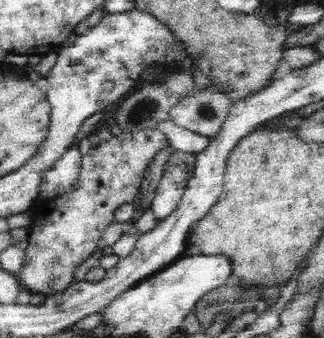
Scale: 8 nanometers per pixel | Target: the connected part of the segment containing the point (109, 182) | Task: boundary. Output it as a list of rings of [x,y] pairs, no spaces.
[[[157,129],[132,130],[131,133],[125,130],[119,137],[113,136],[109,141],[97,143],[97,147],[93,147],[88,155],[83,155],[80,175],[75,186],[61,197],[45,199],[45,203],[37,207],[37,211],[32,211],[34,221],[28,232],[28,245],[24,250],[25,261],[16,275],[21,288],[29,293],[41,293],[45,296],[62,293],[69,288],[74,283],[73,277],[77,266],[96,251],[103,231],[111,223],[116,222],[114,216],[116,209],[135,199],[137,191],[141,189],[141,179],[143,179],[141,175],[145,175],[149,163],[163,149],[171,148],[167,135]]]

